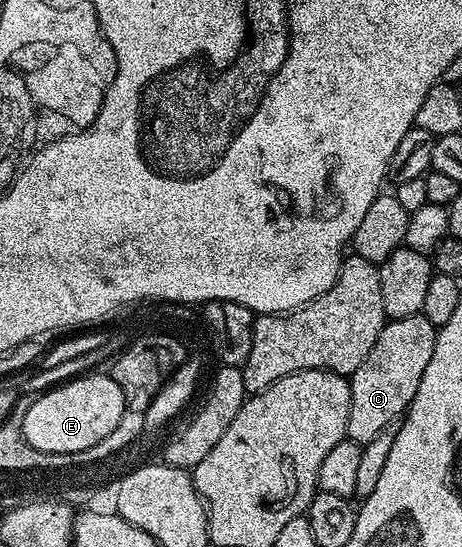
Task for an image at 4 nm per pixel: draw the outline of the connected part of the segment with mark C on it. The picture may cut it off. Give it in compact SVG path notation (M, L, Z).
M413 314L403 318L392 318L382 327L380 336L376 336L376 344L372 344L372 352L364 356L364 364L349 375L350 407L348 408L348 428L346 438L349 441L364 444L376 436L376 432L384 432L388 424L398 422L406 413L416 396L416 388L420 388L420 376L424 376L424 368L428 368L428 360L432 360L432 348L436 348L437 329L423 314Z

